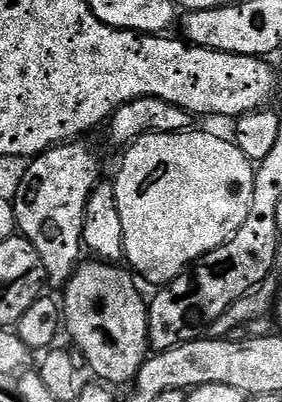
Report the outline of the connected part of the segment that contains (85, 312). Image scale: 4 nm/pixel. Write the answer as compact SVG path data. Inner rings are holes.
M105 262L86 263L79 263L64 289L66 297L60 300L65 331L70 331L75 346L82 351L87 366L99 376L95 376L99 381L110 386L129 385L138 377L140 366L151 351L147 301L142 301L134 285L135 277L125 267Z

